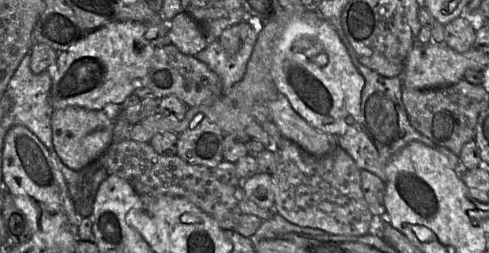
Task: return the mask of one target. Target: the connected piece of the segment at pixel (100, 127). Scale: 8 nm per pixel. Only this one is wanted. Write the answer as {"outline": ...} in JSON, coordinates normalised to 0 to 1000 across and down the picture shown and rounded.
{"outline":[[[160,419],[108,435],[102,470],[106,553],[127,640],[153,676],[192,644],[227,565],[237,458],[227,435],[182,435]]]}

